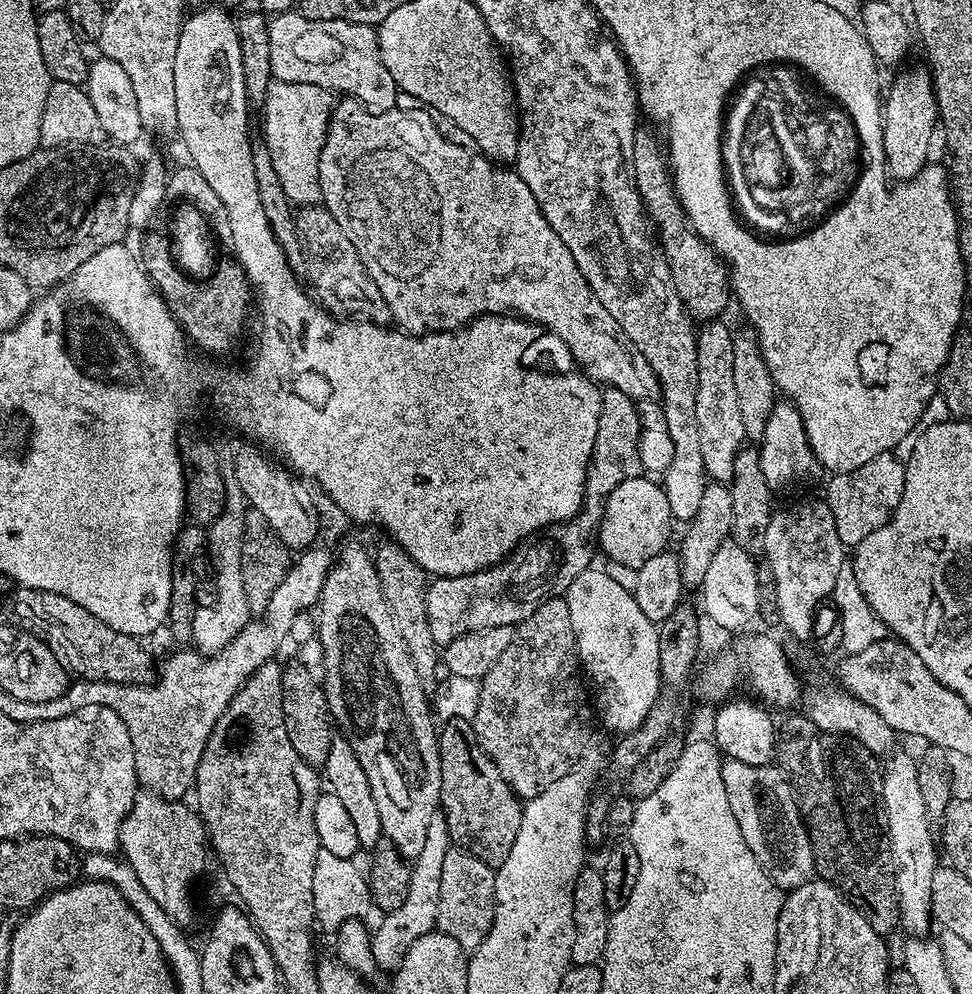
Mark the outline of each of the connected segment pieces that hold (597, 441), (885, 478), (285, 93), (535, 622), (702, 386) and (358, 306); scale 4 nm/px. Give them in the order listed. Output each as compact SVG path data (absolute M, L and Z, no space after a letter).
M605 387L600 402L600 417L598 430L594 438L592 463L588 470L586 485L586 500L590 505L599 505L608 499L615 488L630 476L639 476L645 471L644 463L640 461L640 426L641 413L636 413L637 401L622 394L622 390Z
M883 452L870 462L858 466L858 470L837 472L829 475L826 499L830 506L830 514L834 514L834 526L838 526L838 538L846 546L855 546L866 538L866 534L874 534L886 523L894 513L898 502L902 502L904 489L905 461L892 452Z
M273 79L262 105L264 133L262 139L273 156L274 171L288 199L296 206L321 203L318 162L324 140L328 137L328 121L334 111L334 96L327 88L313 84L284 82Z
M556 599L544 600L528 620L521 622L510 646L502 650L498 662L480 680L480 701L474 721L479 747L500 767L502 778L524 802L533 800L543 785L552 784L573 771L575 760L592 740L592 708L584 693L585 677L576 648L574 622L570 622L570 606L567 599Z
M708 322L696 338L698 378L696 379L695 414L698 443L702 446L702 462L709 481L728 482L736 475L735 460L745 447L742 413L738 406L738 389L734 386L734 333L721 322Z
M327 210L297 211L295 222L303 252L302 264L303 267L308 267L307 283L316 287L315 295L319 303L336 314L355 314L377 324L387 325L392 320L392 312L382 298L382 290L374 286L374 280L368 276L366 266L362 266L358 250L354 250L342 226L334 222Z

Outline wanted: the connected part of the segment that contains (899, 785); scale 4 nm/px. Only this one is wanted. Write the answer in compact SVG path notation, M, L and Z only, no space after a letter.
M896 750L887 757L888 765L883 765L882 775L878 780L880 795L884 801L884 817L888 823L888 837L892 847L892 860L896 863L896 892L900 895L900 928L908 931L912 938L925 935L928 924L933 923L932 898L930 896L930 882L934 882L934 874L938 867L938 844L934 839L934 826L926 818L926 802L922 802L922 794L918 791L917 757L908 752Z

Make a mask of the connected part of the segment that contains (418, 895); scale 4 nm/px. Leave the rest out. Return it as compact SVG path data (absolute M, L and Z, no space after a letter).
M437 810L430 822L430 834L426 834L426 843L422 848L422 854L417 856L411 865L412 877L410 878L410 891L406 894L406 902L402 902L402 906L398 906L398 910L387 913L383 917L384 921L381 922L380 929L376 932L376 937L373 940L371 937L370 940L371 959L373 956L380 964L388 964L392 959L395 961L397 957L407 952L408 947L418 938L422 938L425 934L436 928L436 919L438 918L438 890L442 890L442 862L446 858L449 847L448 820L443 811Z

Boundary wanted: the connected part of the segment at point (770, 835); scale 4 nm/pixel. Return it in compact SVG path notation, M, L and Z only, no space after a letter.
M729 758L721 763L720 769L728 801L736 821L740 823L742 836L776 887L791 890L813 879L816 863L812 839L788 773L772 762L747 765L746 762Z

